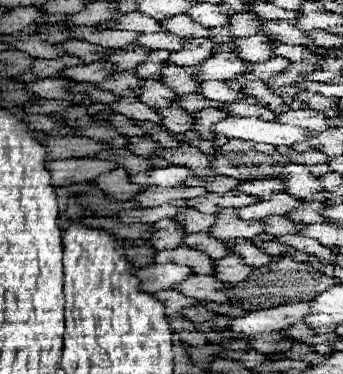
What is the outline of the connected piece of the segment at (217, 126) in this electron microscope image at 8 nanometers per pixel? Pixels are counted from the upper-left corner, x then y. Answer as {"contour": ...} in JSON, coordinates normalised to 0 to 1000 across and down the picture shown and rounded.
{"contour":[[[668,310],[615,337],[615,353],[633,364],[656,364],[668,374],[738,374],[773,380],[790,390],[848,390],[860,380],[883,380],[901,364],[901,348],[872,337],[837,337],[813,326],[773,326],[755,316],[685,316]]]}

